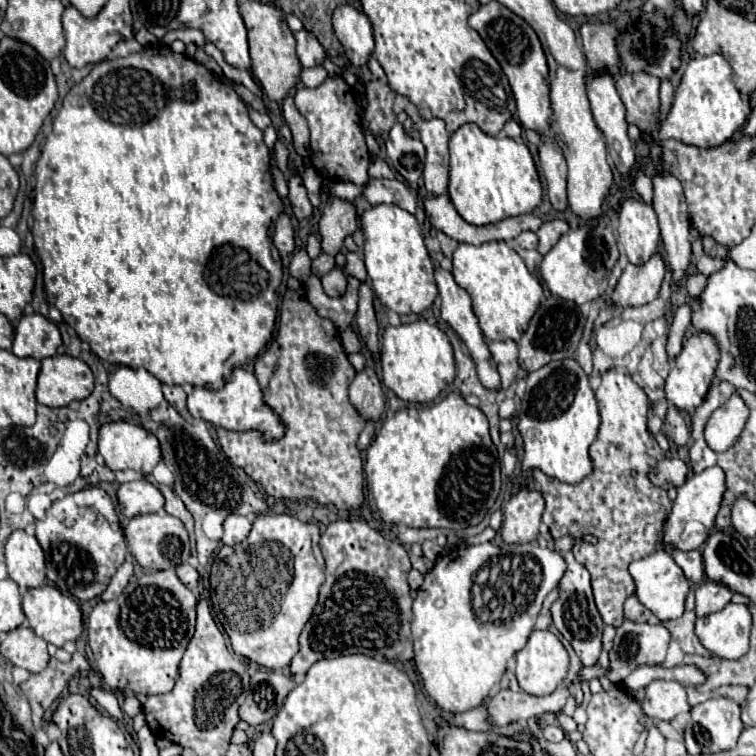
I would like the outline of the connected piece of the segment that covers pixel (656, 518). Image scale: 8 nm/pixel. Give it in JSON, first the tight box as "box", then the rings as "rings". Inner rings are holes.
{"box":[532,369,670,627],"rings":[[[608,369],[602,375],[602,383],[600,376],[590,374],[590,386],[596,390],[596,401],[602,417],[598,437],[590,445],[590,459],[594,467],[592,473],[576,485],[560,483],[542,471],[532,471],[532,475],[546,501],[542,521],[548,525],[552,539],[570,535],[576,541],[572,547],[574,557],[584,563],[592,575],[594,599],[604,623],[620,627],[624,621],[622,605],[626,597],[634,593],[628,565],[660,547],[660,527],[662,519],[668,515],[670,499],[664,491],[664,501],[658,499],[658,503],[654,503],[652,493],[646,493],[648,487],[656,487],[648,479],[648,471],[652,471],[652,467],[664,459],[662,449],[646,425],[646,387],[642,389],[630,379],[630,375],[618,369]],[[632,471],[636,471],[636,477],[632,477]],[[584,535],[594,535],[598,543],[592,545],[584,541]]]}

